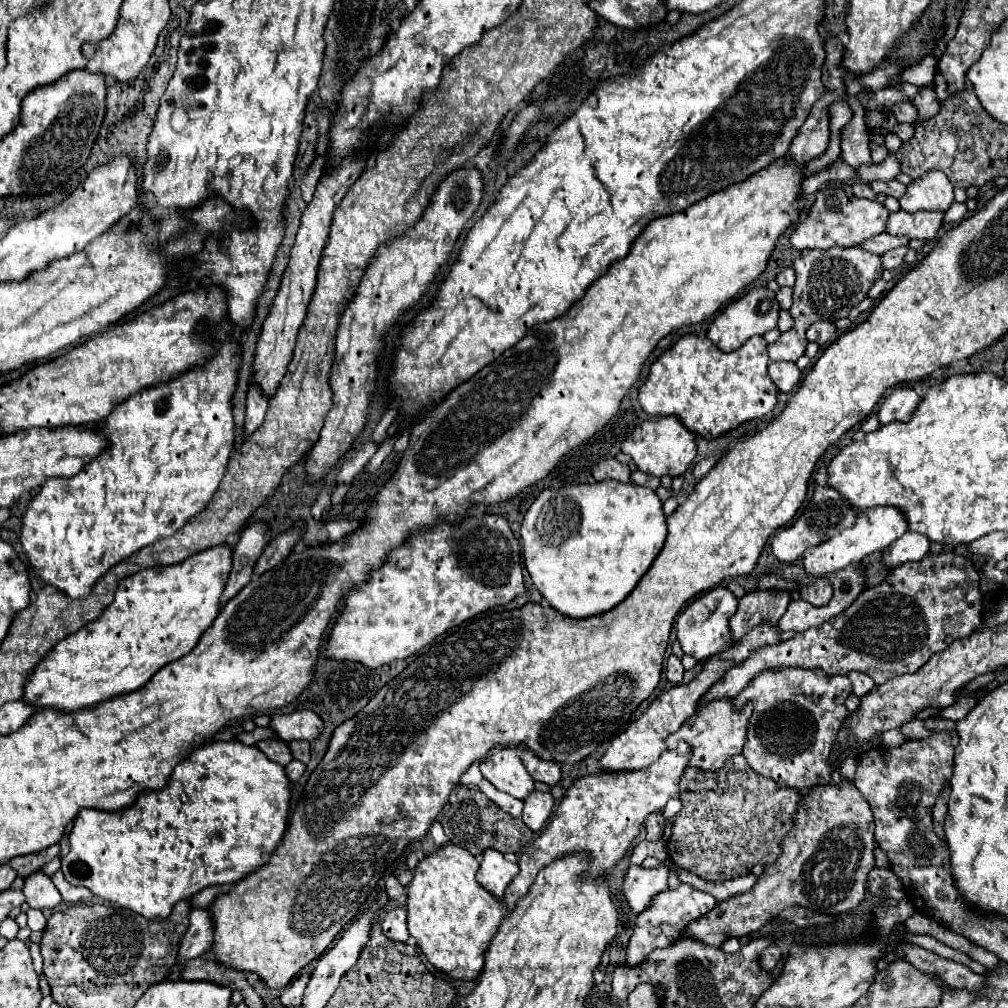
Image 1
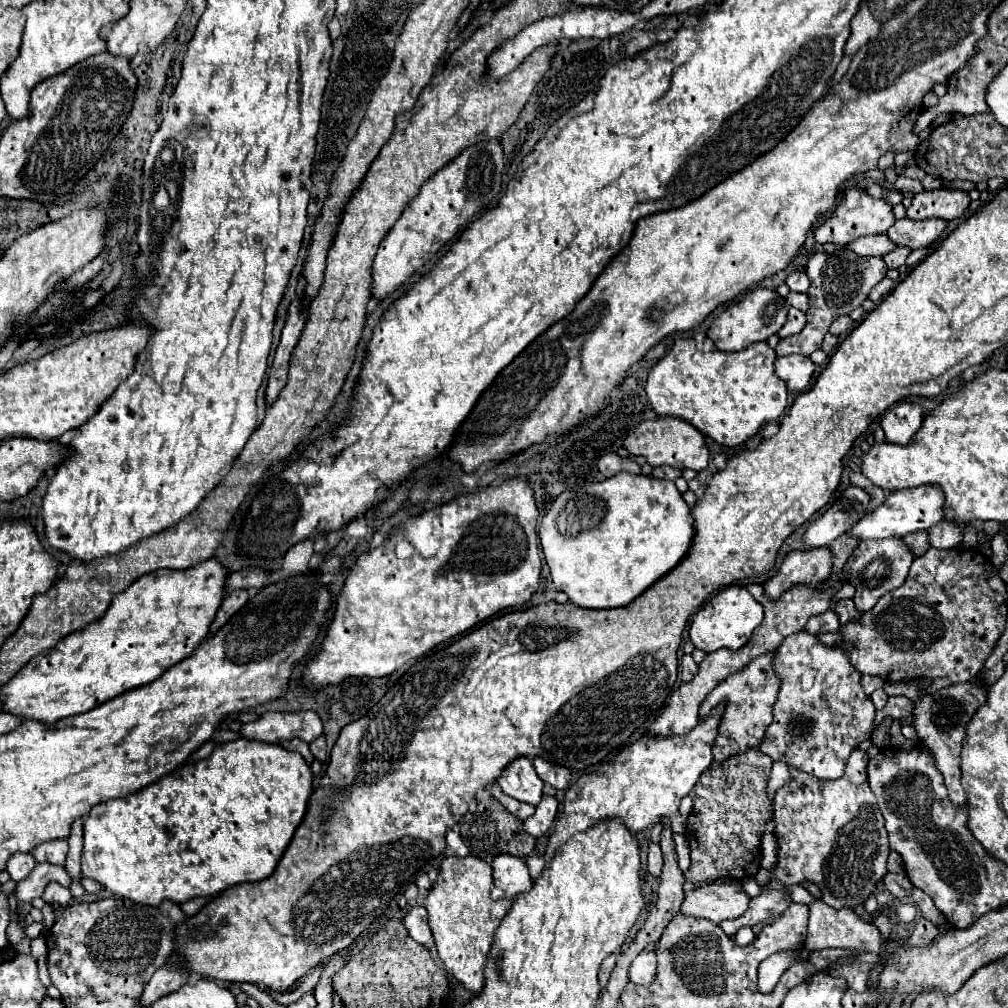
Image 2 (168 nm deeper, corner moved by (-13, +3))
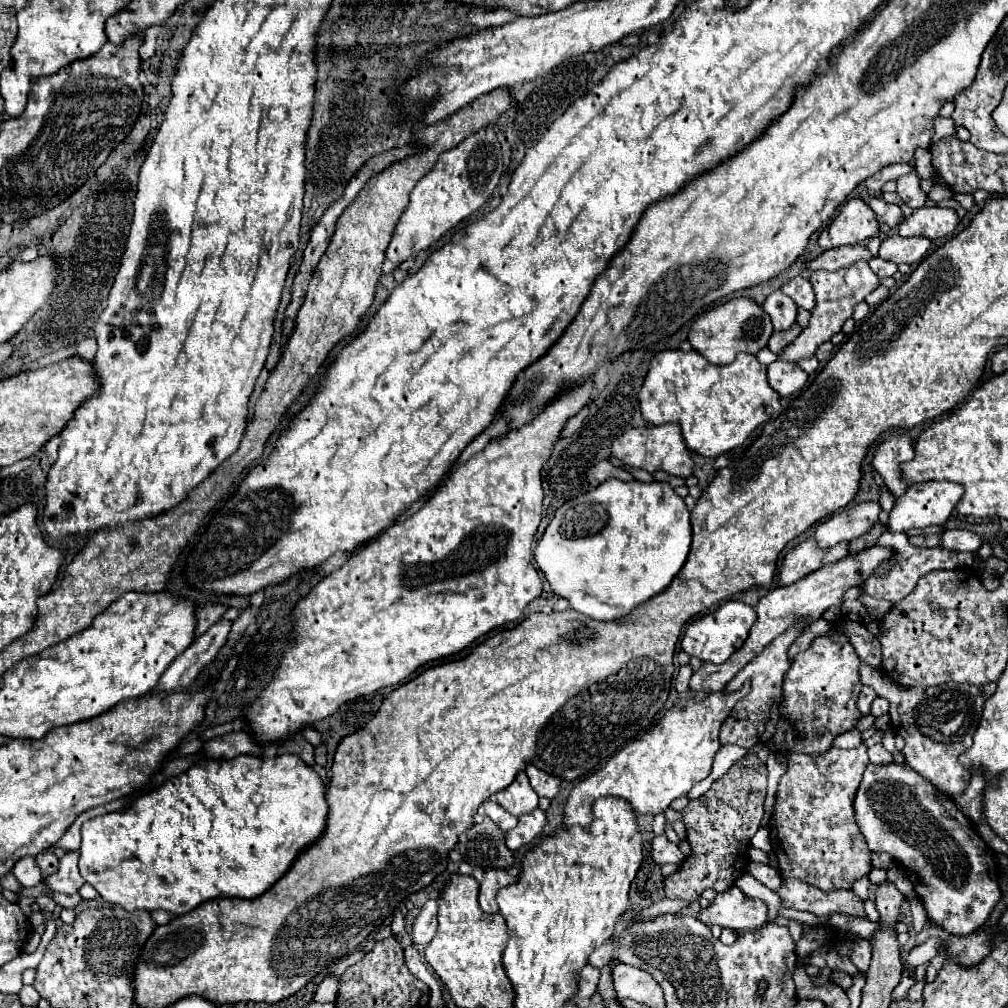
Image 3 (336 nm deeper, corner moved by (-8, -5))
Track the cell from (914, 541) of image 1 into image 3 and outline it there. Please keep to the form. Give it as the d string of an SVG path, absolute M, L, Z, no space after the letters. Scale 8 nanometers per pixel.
M954 529L954 531L944 531L942 535L942 547L952 549L952 551L978 551L982 545L982 537L972 533L972 531L964 531L964 529Z

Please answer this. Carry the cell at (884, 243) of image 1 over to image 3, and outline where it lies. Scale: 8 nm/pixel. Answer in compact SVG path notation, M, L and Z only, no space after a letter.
M854 245L854 247L838 247L838 249L828 249L822 255L818 255L816 259L806 263L806 269L812 271L838 271L844 269L846 265L852 265L858 259L870 259L872 255L868 253L868 249L864 245Z

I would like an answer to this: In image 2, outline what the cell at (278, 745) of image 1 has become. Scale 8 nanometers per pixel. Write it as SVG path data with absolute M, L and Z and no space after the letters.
M293 739L293 741L281 741L281 745L283 745L283 747L287 747L289 751L297 751L297 753L301 753L301 755L303 755L303 759L305 759L307 763L311 763L311 761L313 761L313 755L311 755L309 745L307 745L305 741L301 741L301 739Z

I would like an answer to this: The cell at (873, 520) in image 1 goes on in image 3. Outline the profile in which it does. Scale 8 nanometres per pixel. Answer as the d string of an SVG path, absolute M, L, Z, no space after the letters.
M924 481L924 483L914 483L908 487L908 491L894 501L894 509L888 519L888 529L890 531L908 531L908 529L924 529L930 525L942 525L958 501L962 499L962 485L952 483L952 481Z

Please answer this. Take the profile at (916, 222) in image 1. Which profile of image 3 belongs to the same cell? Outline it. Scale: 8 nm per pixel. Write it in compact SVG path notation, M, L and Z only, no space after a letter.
M892 235L892 237L882 239L878 257L886 259L886 261L892 261L896 265L900 265L900 263L916 265L916 263L920 263L926 257L930 245L932 243L926 237L900 237L900 235Z

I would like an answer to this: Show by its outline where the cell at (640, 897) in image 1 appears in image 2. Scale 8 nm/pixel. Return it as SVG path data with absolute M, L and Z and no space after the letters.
M651 843L651 845L649 845L649 855L647 855L647 871L649 871L651 877L659 879L659 877L661 877L661 867L663 867L661 849L659 849L659 845Z

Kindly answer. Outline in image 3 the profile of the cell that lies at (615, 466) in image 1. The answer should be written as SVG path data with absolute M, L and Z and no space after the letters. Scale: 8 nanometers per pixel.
M600 461L600 463L596 463L594 467L588 469L586 475L588 475L588 483L590 483L592 487L598 487L600 483L604 483L604 481L610 479L610 477L616 477L616 479L620 479L620 481L632 481L632 473L630 473L630 471L620 469L620 467L614 467L610 461Z

